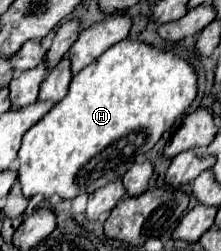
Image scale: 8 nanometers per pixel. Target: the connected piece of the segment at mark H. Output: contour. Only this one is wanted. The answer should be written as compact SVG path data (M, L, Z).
M120 41L104 55L100 55L94 63L84 67L78 75L74 75L68 95L58 101L22 137L22 147L18 153L18 179L22 193L26 197L34 197L38 193L52 197L54 193L58 193L62 199L74 199L80 191L92 193L114 181L116 177L122 177L128 167L132 167L132 163L140 155L148 153L162 137L162 133L174 125L174 121L194 101L196 93L198 75L188 59L170 49L158 49L144 41Z

